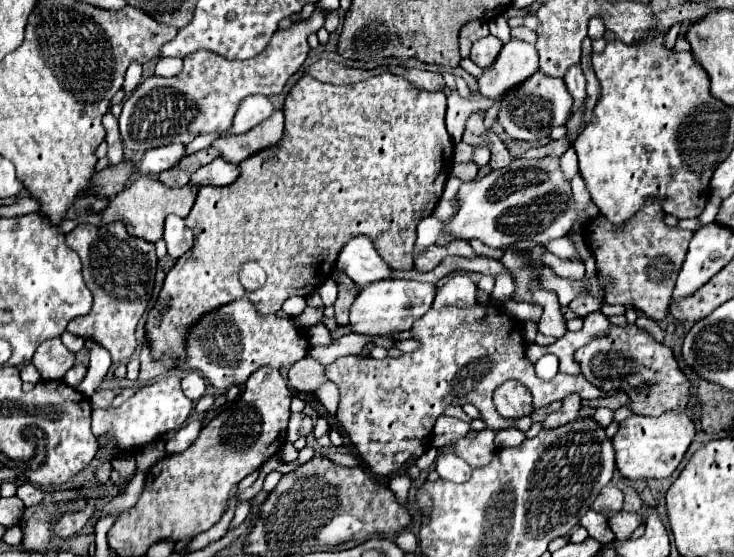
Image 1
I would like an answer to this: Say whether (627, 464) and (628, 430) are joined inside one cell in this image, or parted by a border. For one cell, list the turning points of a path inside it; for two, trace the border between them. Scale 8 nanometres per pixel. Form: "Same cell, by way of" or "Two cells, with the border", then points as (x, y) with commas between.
Same cell, by way of (631, 466)

